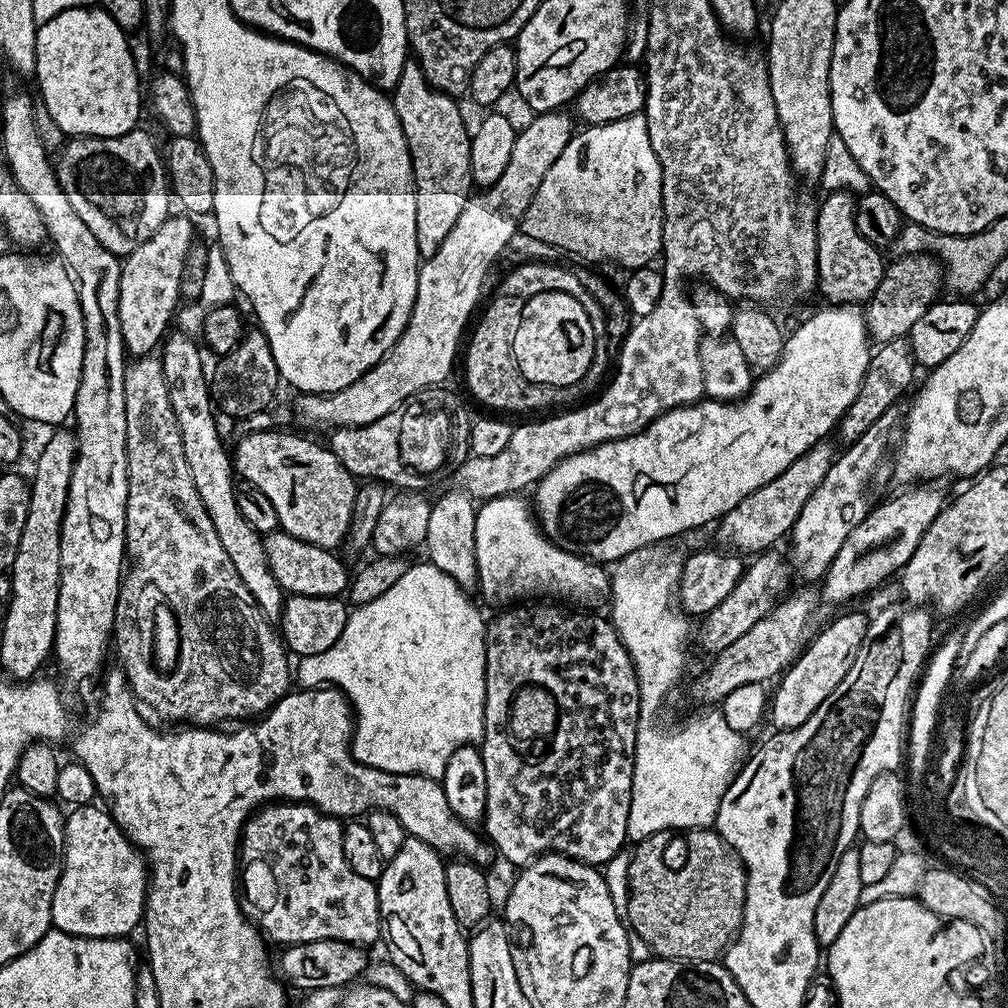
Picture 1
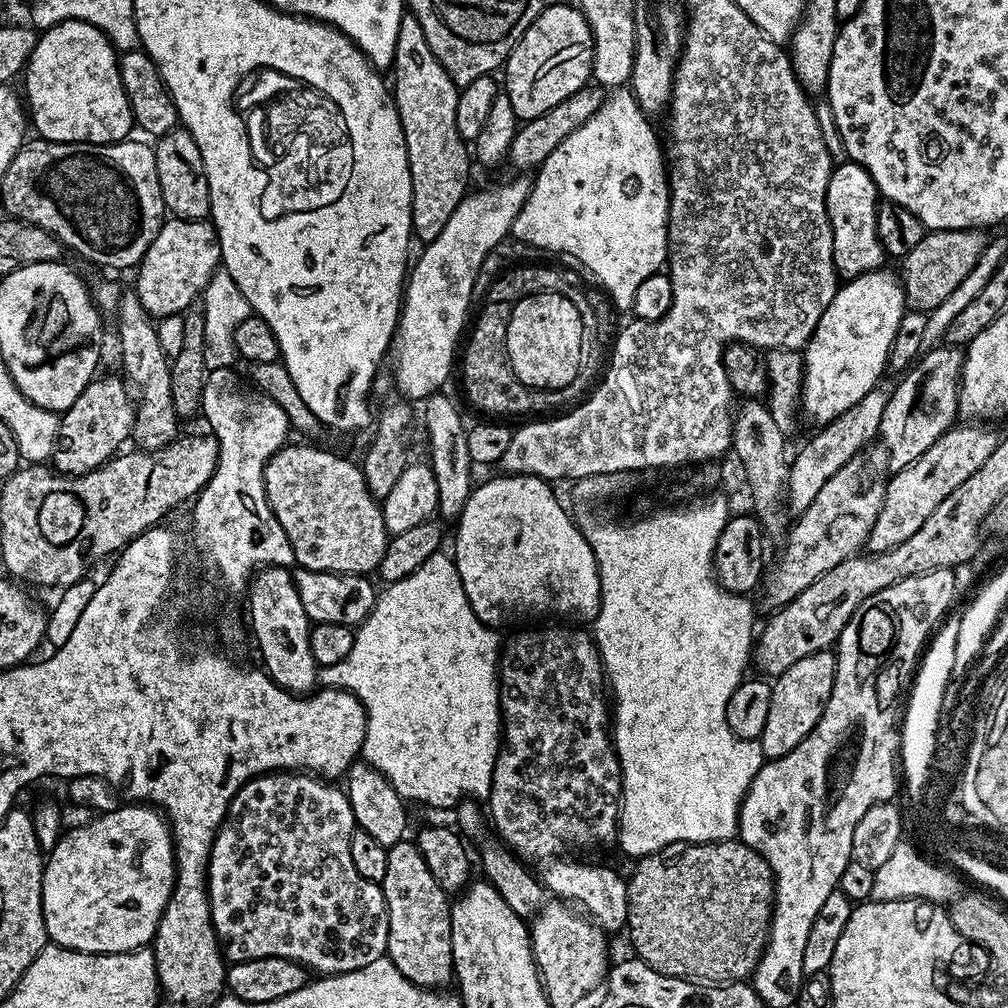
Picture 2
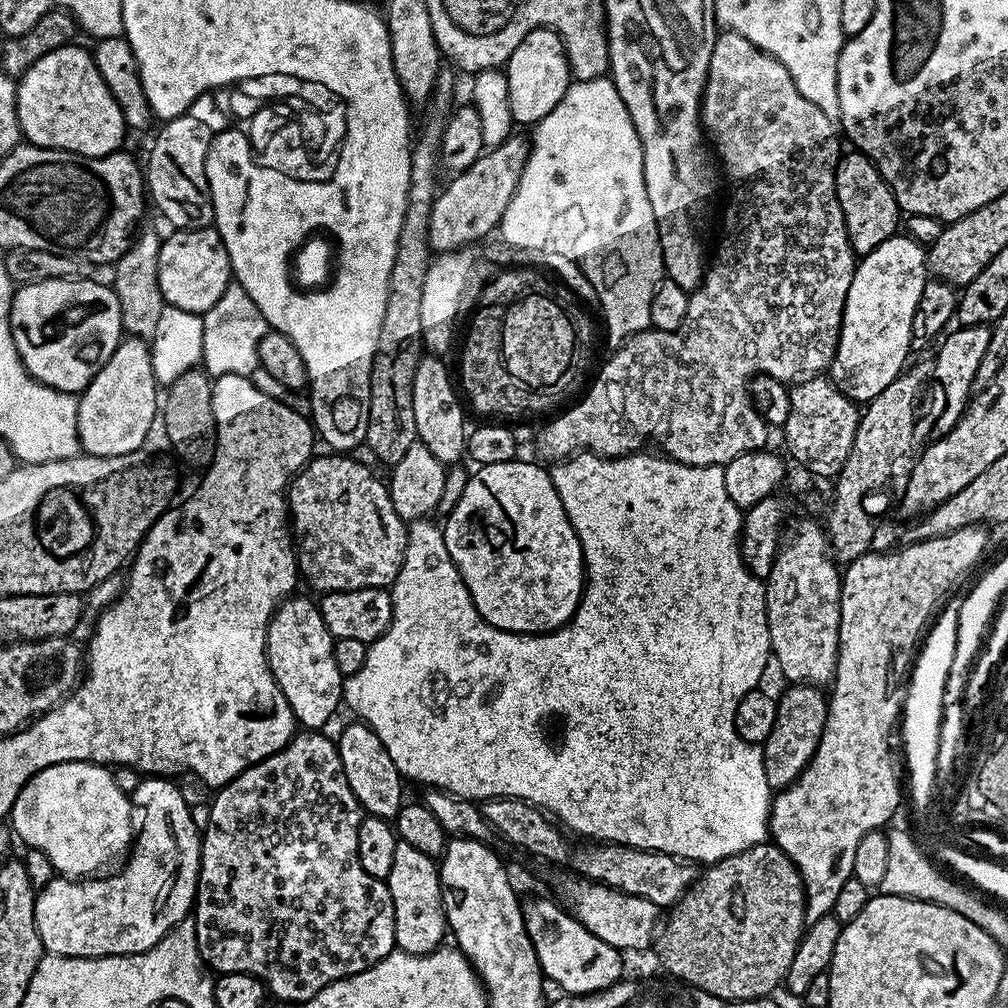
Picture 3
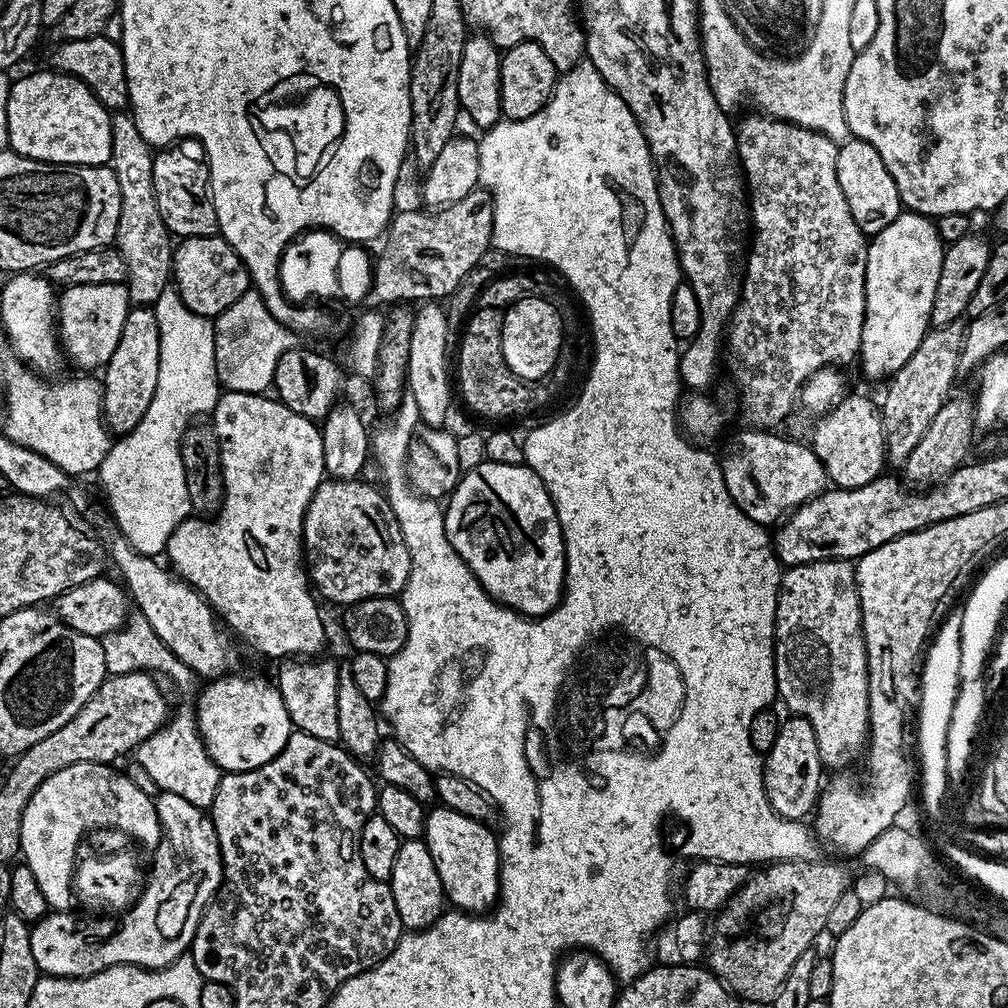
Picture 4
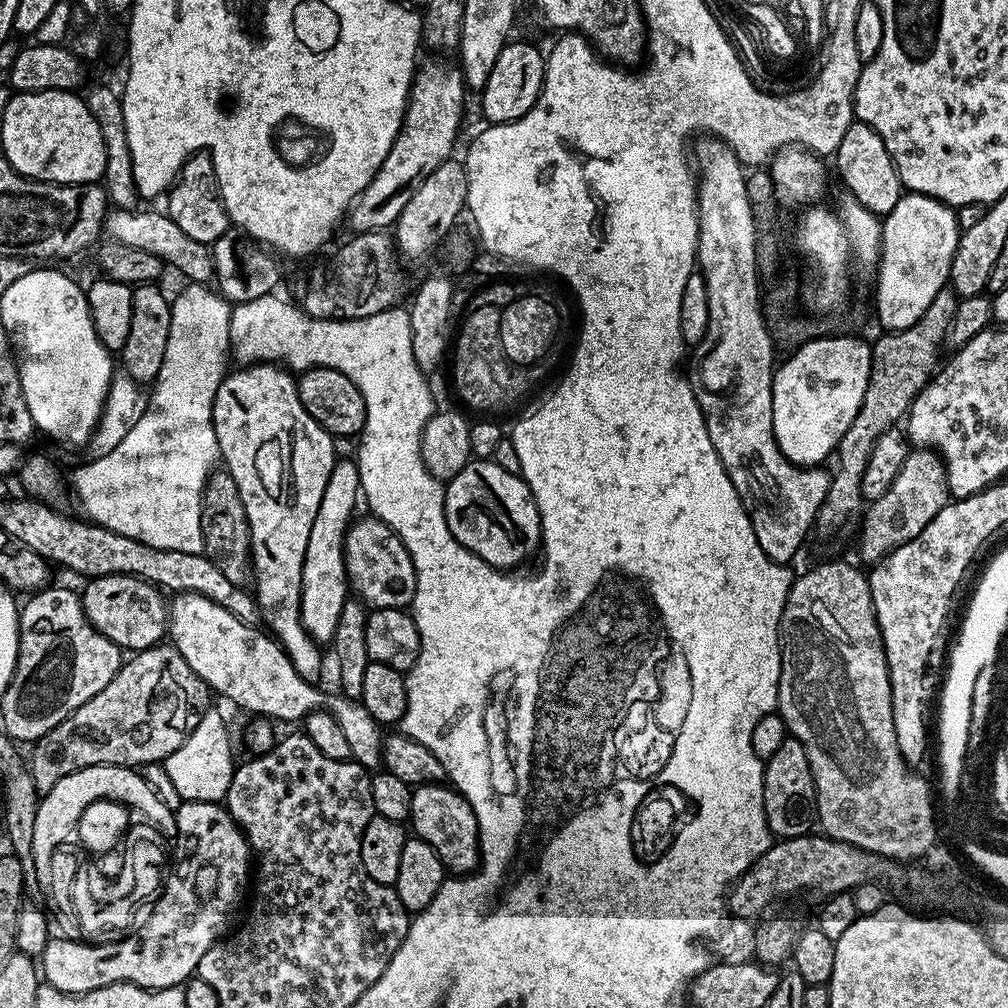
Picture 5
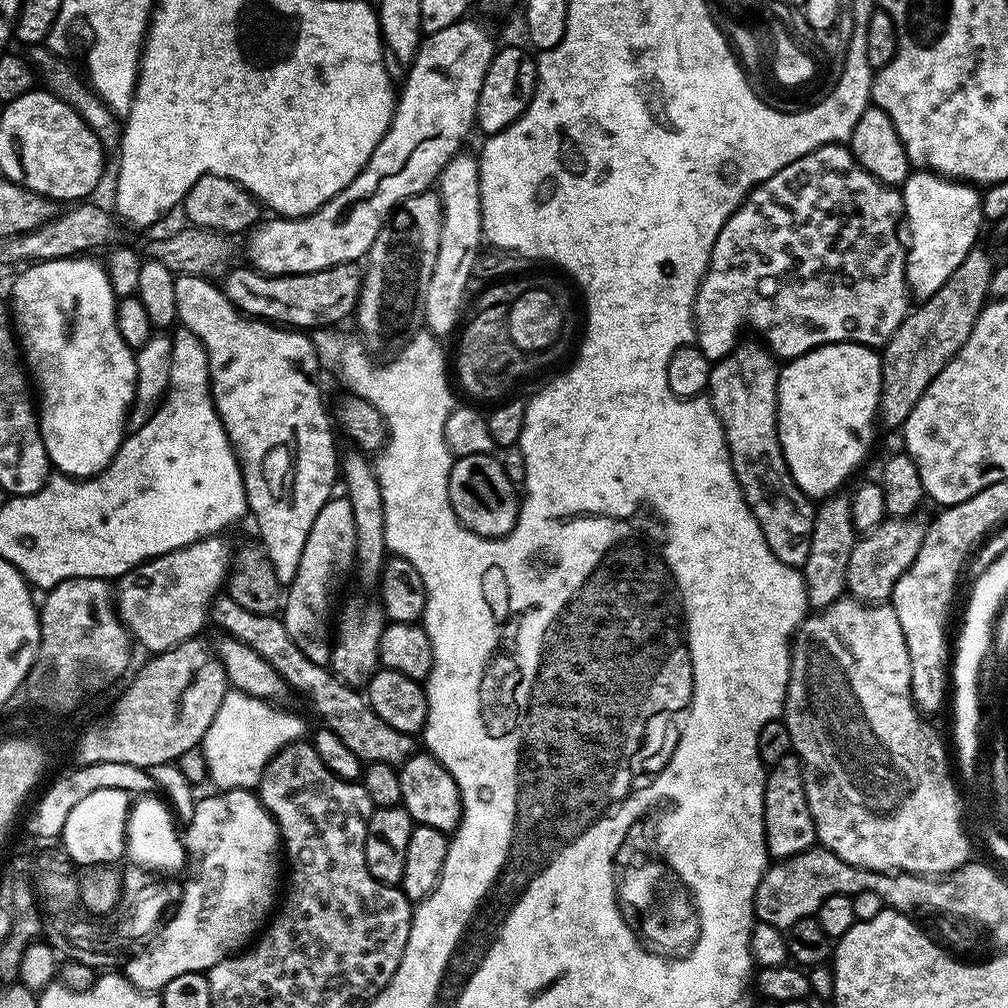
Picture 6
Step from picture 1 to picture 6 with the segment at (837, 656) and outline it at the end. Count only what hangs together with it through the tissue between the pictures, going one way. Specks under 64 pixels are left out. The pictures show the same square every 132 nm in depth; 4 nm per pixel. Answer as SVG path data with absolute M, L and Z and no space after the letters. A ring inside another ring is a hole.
M789 754L782 758L782 762L771 765L764 777L764 837L768 855L773 861L802 854L817 843L814 818L806 802L804 765L795 754Z

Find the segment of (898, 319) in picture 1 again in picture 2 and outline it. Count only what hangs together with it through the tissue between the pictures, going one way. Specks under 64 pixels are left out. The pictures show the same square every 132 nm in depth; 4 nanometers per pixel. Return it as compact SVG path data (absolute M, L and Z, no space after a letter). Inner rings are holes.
M959 228L956 232L925 231L921 241L918 242L918 246L902 257L902 264L904 264L902 283L906 293L907 303L913 309L925 314L931 312L934 306L938 306L938 302L943 302L966 279L966 274L970 274L970 270L974 270L978 258L982 258L985 243L985 233L978 228Z

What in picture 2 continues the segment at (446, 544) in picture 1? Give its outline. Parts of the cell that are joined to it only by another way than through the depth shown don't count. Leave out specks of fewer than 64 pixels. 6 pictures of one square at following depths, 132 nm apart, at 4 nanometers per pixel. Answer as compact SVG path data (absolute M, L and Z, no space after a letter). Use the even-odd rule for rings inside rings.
M433 394L423 401L424 428L428 431L428 452L432 455L430 467L434 474L434 482L438 482L439 515L445 521L455 522L460 519L462 510L470 498L474 487L472 471L474 465L470 458L470 450L466 446L466 423L460 417L456 404L445 394Z

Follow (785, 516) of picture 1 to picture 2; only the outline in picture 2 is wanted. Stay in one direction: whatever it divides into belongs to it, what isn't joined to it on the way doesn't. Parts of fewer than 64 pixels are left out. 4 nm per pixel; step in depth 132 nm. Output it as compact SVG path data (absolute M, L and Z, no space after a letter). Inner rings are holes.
M877 386L872 388L871 392L860 399L850 408L850 410L844 411L838 419L832 421L829 424L823 425L818 431L816 436L812 437L796 455L793 455L791 462L789 463L788 481L785 484L786 502L789 509L792 508L793 513L799 514L806 510L806 507L810 506L810 502L814 500L815 495L822 490L826 482L830 480L850 460L850 458L859 455L864 449L863 446L866 442L872 441L879 435L880 424L882 420L882 413L886 408L886 403L892 397L891 389L884 386Z

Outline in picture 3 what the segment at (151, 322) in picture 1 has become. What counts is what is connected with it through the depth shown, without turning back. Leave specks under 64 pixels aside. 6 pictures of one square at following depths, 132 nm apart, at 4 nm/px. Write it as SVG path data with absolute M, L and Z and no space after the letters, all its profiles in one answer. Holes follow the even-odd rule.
M215 227L189 232L176 230L171 234L163 237L158 254L158 286L164 303L169 308L206 313L233 283L230 254L226 254L226 246Z

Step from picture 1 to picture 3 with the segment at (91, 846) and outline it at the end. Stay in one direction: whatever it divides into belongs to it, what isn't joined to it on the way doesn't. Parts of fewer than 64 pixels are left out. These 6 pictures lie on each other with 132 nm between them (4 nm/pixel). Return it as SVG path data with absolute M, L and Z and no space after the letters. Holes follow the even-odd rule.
M144 778L141 779L140 785L138 785L133 792L130 793L130 799L133 805L137 809L140 808L144 811L144 817L139 817L138 820L138 831L135 833L134 836L134 843L131 845L130 851L127 853L126 859L128 858L128 865L125 866L124 869L121 870L117 876L104 876L101 880L96 880L98 878L83 878L83 879L67 879L67 878L53 878L44 888L39 889L36 893L36 905L34 906L34 922L38 926L38 934L42 938L42 946L44 947L45 953L54 955L54 956L83 956L83 957L102 957L102 956L132 956L136 952L148 952L151 947L161 940L165 936L167 932L172 931L173 928L176 927L176 924L182 922L184 916L189 915L193 911L195 902L196 902L196 883L198 882L198 874L200 873L200 841L202 839L202 832L201 829L198 827L196 828L196 820L192 817L192 812L188 809L188 804L184 801L184 796L182 793L179 792L178 789L175 788L173 781L168 778Z

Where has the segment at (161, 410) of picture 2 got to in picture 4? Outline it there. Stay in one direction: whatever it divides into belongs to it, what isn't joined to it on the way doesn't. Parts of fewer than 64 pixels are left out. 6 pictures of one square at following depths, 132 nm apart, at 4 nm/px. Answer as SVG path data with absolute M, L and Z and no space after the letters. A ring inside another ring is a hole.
M116 110L111 113L110 167L122 194L122 214L118 214L118 230L114 247L126 258L126 287L128 299L136 306L154 306L162 294L169 291L172 274L174 237L158 210L154 198L154 149L138 134L131 111Z

